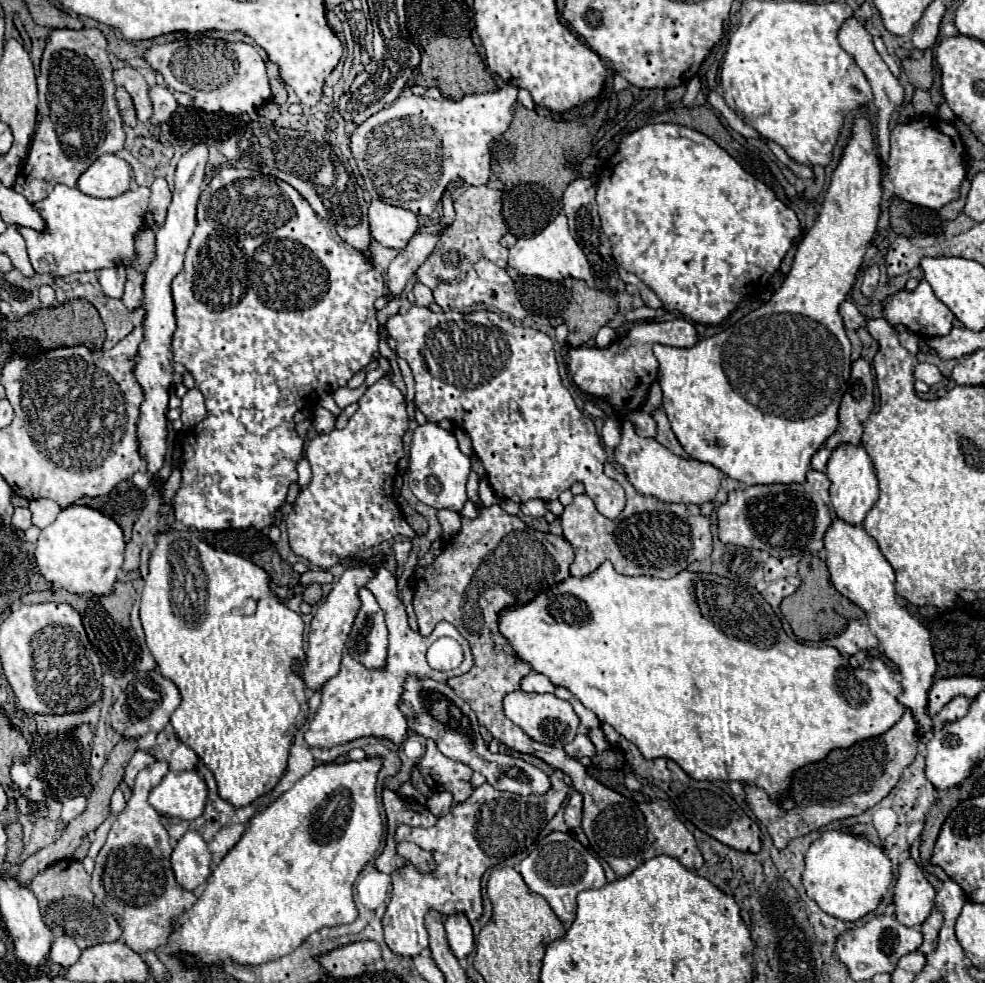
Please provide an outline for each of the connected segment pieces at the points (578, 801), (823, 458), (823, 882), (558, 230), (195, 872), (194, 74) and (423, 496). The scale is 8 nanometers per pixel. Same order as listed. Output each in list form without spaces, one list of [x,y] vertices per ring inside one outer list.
[[[572,792],[566,808],[564,808],[564,820],[570,828],[578,828],[582,820],[582,796],[578,792]]]
[[[822,446],[822,448],[812,456],[812,464],[810,464],[810,468],[812,468],[812,470],[820,470],[820,472],[822,472],[822,470],[826,468],[828,458],[830,458],[830,450]]]
[[[826,830],[806,852],[806,868],[802,884],[808,898],[812,898],[822,912],[838,918],[856,922],[868,912],[876,910],[882,894],[888,892],[892,880],[892,864],[882,852],[864,836],[854,836],[842,830]]]
[[[558,214],[558,218],[552,224],[548,224],[540,234],[532,238],[520,238],[510,248],[508,266],[522,276],[536,276],[550,282],[558,282],[562,278],[576,278],[576,280],[590,278],[590,264],[580,246],[576,244],[576,240],[572,238],[564,214]]]
[[[188,830],[178,840],[170,862],[176,874],[176,882],[184,890],[194,890],[202,882],[206,882],[212,872],[210,870],[212,856],[210,856],[208,844],[196,830]]]
[[[194,34],[168,44],[156,44],[144,60],[160,72],[172,90],[192,96],[192,106],[206,112],[246,114],[270,100],[266,64],[254,46],[242,42],[222,42],[208,34]]]
[[[432,422],[416,428],[410,448],[410,490],[420,502],[436,510],[446,508],[460,512],[468,500],[466,496],[468,474],[470,474],[470,458],[460,452],[452,432],[442,430],[438,428],[438,424]]]

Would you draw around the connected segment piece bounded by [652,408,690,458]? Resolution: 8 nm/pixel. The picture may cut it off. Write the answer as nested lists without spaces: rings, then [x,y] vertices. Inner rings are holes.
[[[656,408],[656,410],[652,412],[652,418],[656,420],[656,440],[658,440],[662,446],[666,446],[668,450],[672,450],[674,454],[678,454],[678,456],[682,456],[682,458],[690,458],[690,456],[684,452],[684,448],[678,444],[678,440],[676,440],[676,436],[674,436],[674,432],[672,432],[668,420],[666,420],[666,414],[662,412],[662,408]]]

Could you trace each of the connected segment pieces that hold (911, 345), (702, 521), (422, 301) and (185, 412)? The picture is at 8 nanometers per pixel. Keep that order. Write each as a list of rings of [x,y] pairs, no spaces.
[[[898,326],[896,332],[898,332],[898,338],[900,338],[900,344],[902,344],[908,352],[916,354],[916,352],[918,352],[918,336],[912,334],[912,332],[908,332],[904,326]]]
[[[606,462],[604,472],[614,478],[626,490],[626,508],[614,520],[602,516],[596,504],[586,494],[574,496],[574,502],[560,514],[564,538],[574,548],[574,562],[570,564],[572,576],[586,576],[596,570],[604,560],[614,564],[614,570],[626,576],[656,576],[672,578],[686,570],[692,562],[704,560],[712,554],[712,532],[708,518],[700,516],[700,508],[694,504],[670,504],[654,496],[642,496],[628,482],[624,470],[618,470],[612,462]]]
[[[420,282],[414,284],[412,292],[414,292],[414,296],[416,296],[416,304],[418,304],[418,306],[428,306],[428,304],[432,302],[432,298],[434,298],[434,296],[432,296],[432,290],[430,290],[428,286],[420,284]]]
[[[198,388],[188,390],[188,394],[182,398],[182,422],[186,428],[196,426],[200,420],[204,420],[206,416],[206,408],[204,408],[204,398],[200,394]]]

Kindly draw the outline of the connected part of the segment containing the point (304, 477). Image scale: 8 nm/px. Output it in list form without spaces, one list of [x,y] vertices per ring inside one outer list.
[[[302,456],[300,458],[300,462],[298,462],[298,474],[300,474],[300,478],[298,478],[298,484],[300,484],[300,488],[302,486],[306,486],[308,482],[310,482],[310,478],[312,478],[312,472],[310,472],[310,464],[308,464],[308,460]]]

